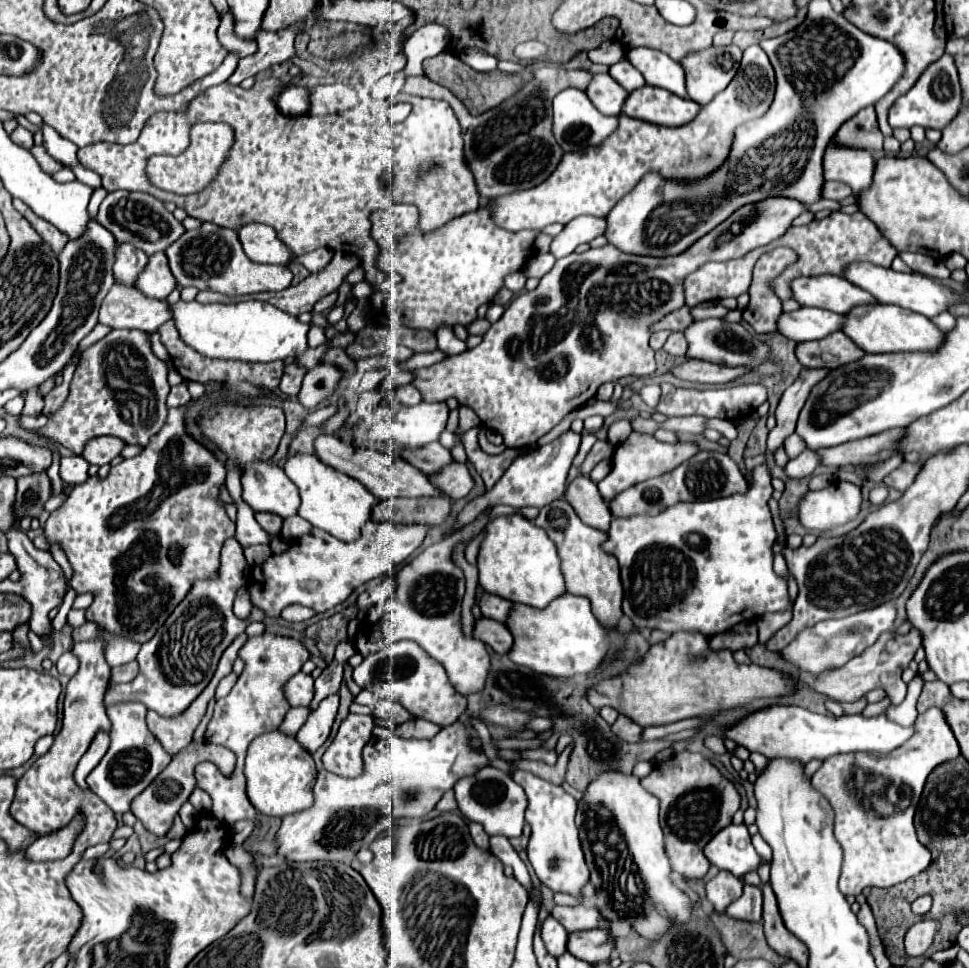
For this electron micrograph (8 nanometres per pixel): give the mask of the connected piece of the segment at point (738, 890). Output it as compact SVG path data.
M720 872L716 878L712 878L706 884L706 898L712 902L714 910L718 914L724 914L726 908L742 896L742 882L736 876L730 876L730 872Z

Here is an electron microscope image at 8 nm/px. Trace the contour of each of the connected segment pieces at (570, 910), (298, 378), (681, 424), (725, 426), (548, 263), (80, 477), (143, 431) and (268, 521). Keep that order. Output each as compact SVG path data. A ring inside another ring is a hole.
M578 904L578 906L554 906L550 912L568 932L592 930L598 926L598 910Z
M288 364L286 370L284 370L284 376L282 376L282 382L280 382L280 392L286 394L286 396L296 396L306 372L308 372L308 370L306 370L304 366Z
M690 416L690 418L668 418L668 422L664 422L662 426L668 430L682 430L682 432L692 432L692 434L700 434L706 426L704 426L706 418L702 416Z
M712 418L712 420L708 420L708 426L710 428L714 428L714 430L718 430L718 432L722 432L724 437L728 440L734 440L738 433L736 426L730 420L718 420L718 418Z
M550 252L536 254L534 258L530 258L530 262L526 266L526 274L528 274L528 278L542 278L552 266L554 266L554 256L550 256Z
M82 456L60 458L60 478L66 484L82 484L88 478L90 464Z
M112 330L108 336L92 344L82 352L80 364L74 372L74 378L70 382L70 394L60 406L56 414L48 416L48 424L38 428L38 434L52 440L54 444L60 444L68 448L74 454L82 454L88 440L98 436L114 436L120 438L126 444L138 444L146 446L154 434L160 432L162 424L166 422L166 396L170 392L168 386L168 368L162 360L158 360L148 342L148 334L140 330Z
M256 512L256 522L272 536L278 536L280 534L280 528L282 528L282 518L280 516L274 516L270 512Z

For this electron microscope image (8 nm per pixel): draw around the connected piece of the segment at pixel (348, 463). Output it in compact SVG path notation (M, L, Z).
M332 434L318 436L314 448L316 448L316 456L324 464L328 464L328 466L332 466L332 468L360 480L378 500L384 500L388 496L410 496L410 498L416 498L416 496L442 496L442 492L436 486L430 484L430 480L428 480L428 476L424 472L418 472L418 468L414 468L412 464L408 464L402 458L394 460L394 456L384 454L384 452L372 452L372 450L362 450L362 448L348 446L348 444L340 442L338 438L334 438Z

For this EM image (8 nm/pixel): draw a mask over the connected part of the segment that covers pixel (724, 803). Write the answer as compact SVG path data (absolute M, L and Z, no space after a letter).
M680 752L672 760L656 764L640 784L660 800L660 826L664 830L664 848L672 870L686 880L704 878L710 868L710 862L702 852L704 846L716 832L732 824L732 816L740 808L740 794L734 784L702 754L692 752Z

